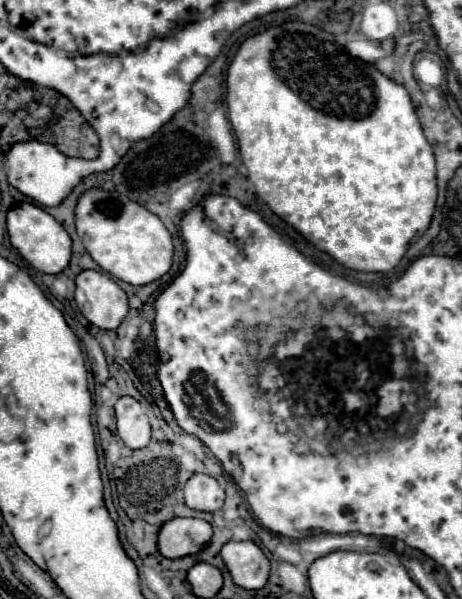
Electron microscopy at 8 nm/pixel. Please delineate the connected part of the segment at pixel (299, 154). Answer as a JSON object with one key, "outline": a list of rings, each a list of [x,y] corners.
{"outline":[[[292,22],[286,26],[274,26],[268,28],[262,34],[256,34],[248,38],[236,52],[226,78],[226,104],[228,104],[228,120],[232,122],[232,128],[238,136],[240,146],[240,158],[242,164],[248,170],[248,180],[254,184],[256,194],[262,202],[270,206],[270,210],[280,216],[286,224],[294,226],[308,242],[312,242],[318,250],[330,254],[336,262],[342,266],[356,270],[356,272],[390,272],[398,266],[406,250],[414,240],[418,240],[430,226],[436,200],[438,200],[438,186],[436,186],[436,162],[432,146],[428,144],[422,126],[418,122],[418,116],[414,112],[414,106],[410,102],[410,96],[404,86],[392,82],[386,78],[376,66],[360,62],[352,58],[342,46],[338,46],[332,38],[332,34],[324,32],[322,28]]]}

